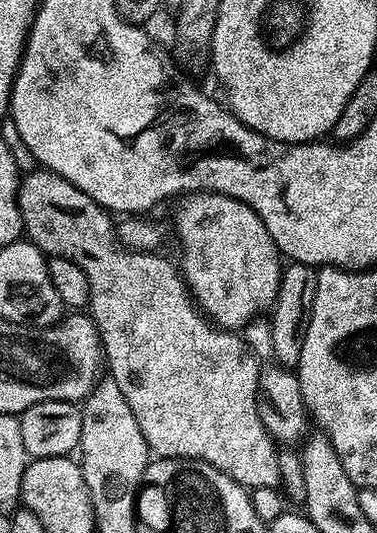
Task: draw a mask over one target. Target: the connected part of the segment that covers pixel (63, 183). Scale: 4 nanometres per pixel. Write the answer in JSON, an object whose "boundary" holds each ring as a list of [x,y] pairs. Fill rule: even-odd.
{"boundary":[[[44,167],[34,168],[32,172],[26,172],[21,179],[21,186],[17,189],[17,202],[21,212],[23,233],[34,245],[41,248],[46,255],[71,259],[83,271],[83,275],[89,277],[89,304],[88,316],[92,317],[97,334],[101,337],[101,351],[104,364],[107,366],[108,376],[115,383],[119,383],[119,391],[123,391],[123,399],[127,399],[127,407],[131,407],[135,415],[135,423],[139,423],[139,431],[143,431],[143,439],[147,439],[150,454],[158,458],[184,457],[187,461],[205,461],[211,467],[223,471],[235,483],[244,485],[252,491],[259,487],[271,487],[277,489],[281,485],[281,472],[279,471],[279,459],[277,458],[278,446],[259,419],[257,410],[257,366],[259,364],[253,356],[253,350],[245,346],[244,340],[236,332],[228,329],[219,329],[197,307],[196,301],[185,286],[185,279],[176,264],[173,265],[165,257],[160,257],[160,252],[140,253],[134,249],[127,249],[117,239],[114,218],[109,218],[106,206],[97,205],[91,195],[79,191],[79,187],[68,176],[53,173]]]}

